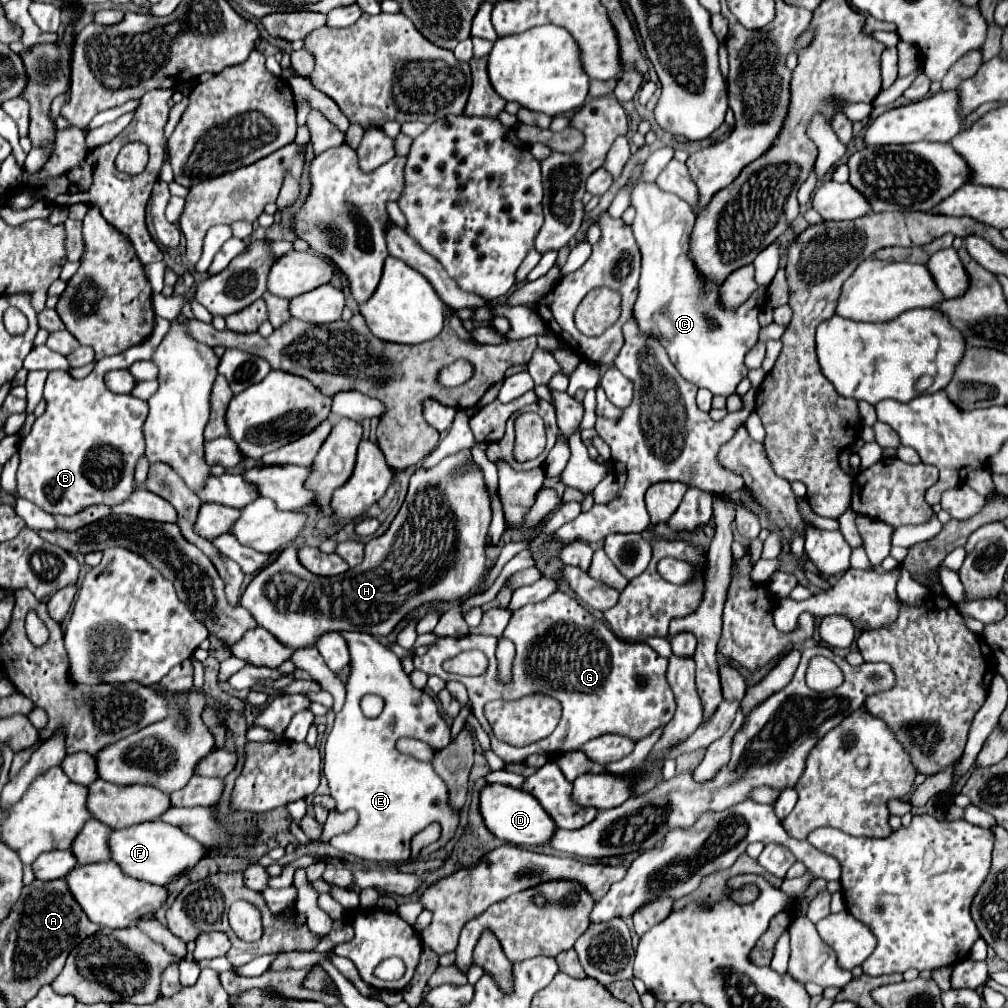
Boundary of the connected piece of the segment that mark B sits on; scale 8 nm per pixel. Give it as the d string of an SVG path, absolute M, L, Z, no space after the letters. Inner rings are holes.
M157 317L157 327L149 339L121 355L99 360L83 379L75 379L65 371L49 373L43 391L45 413L19 445L17 493L23 499L33 501L47 513L61 515L75 515L97 503L115 507L127 501L133 493L135 465L145 451L143 421L147 417L147 401L129 393L111 393L103 379L107 371L128 369L137 360L150 360L165 331L169 331L169 321Z

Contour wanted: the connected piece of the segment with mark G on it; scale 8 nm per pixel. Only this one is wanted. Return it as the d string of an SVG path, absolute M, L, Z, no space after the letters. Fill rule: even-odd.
M555 591L547 601L539 601L533 605L525 605L513 613L513 619L503 631L505 639L511 639L517 647L517 655L513 661L513 681L509 685L497 683L497 639L483 635L465 635L465 637L441 637L437 643L429 645L427 655L415 657L415 669L427 675L439 675L445 681L461 681L473 703L473 715L481 723L481 727L491 737L491 749L505 763L523 763L531 753L567 753L579 749L587 741L605 735L625 735L629 739L639 741L649 735L659 725L665 725L675 715L675 697L665 679L667 659L657 655L647 643L627 643L617 639L603 621L595 619L585 607L581 607L573 597ZM479 649L487 655L489 667L483 675L477 677L461 677L447 673L443 663L453 659L461 651ZM531 693L547 693L561 701L563 717L559 727L549 739L527 747L511 747L499 739L495 739L491 725L483 713L485 703L493 699L515 701Z

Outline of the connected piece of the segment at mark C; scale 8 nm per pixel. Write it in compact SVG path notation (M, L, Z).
M639 183L633 189L631 205L635 207L637 215L633 221L633 233L637 245L641 249L641 269L643 275L639 279L639 297L635 303L635 321L645 337L655 337L665 349L677 371L697 387L709 389L713 395L731 395L743 377L747 377L747 367L743 365L743 357L759 337L759 311L765 305L767 287L761 285L743 305L729 309L721 303L721 285L703 285L699 275L695 273L695 265L691 265L689 255L689 241L691 229L695 225L693 209L673 193L665 193L657 189L655 183Z

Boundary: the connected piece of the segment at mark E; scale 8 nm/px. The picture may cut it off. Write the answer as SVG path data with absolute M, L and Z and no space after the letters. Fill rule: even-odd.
M367 633L341 635L349 643L351 675L347 679L347 701L337 713L325 741L323 773L337 801L335 809L339 813L355 809L359 821L351 831L333 837L331 847L341 855L355 855L367 861L401 863L409 859L411 837L437 821L441 825L441 839L423 849L421 857L427 857L453 839L459 825L459 809L451 805L449 789L445 781L435 775L433 767L399 753L395 743L401 737L413 737L441 749L451 741L451 727L441 717L433 695L411 683L409 675L403 671L401 659L393 651ZM367 693L375 693L385 701L383 713L375 719L365 717L359 707L361 697Z

